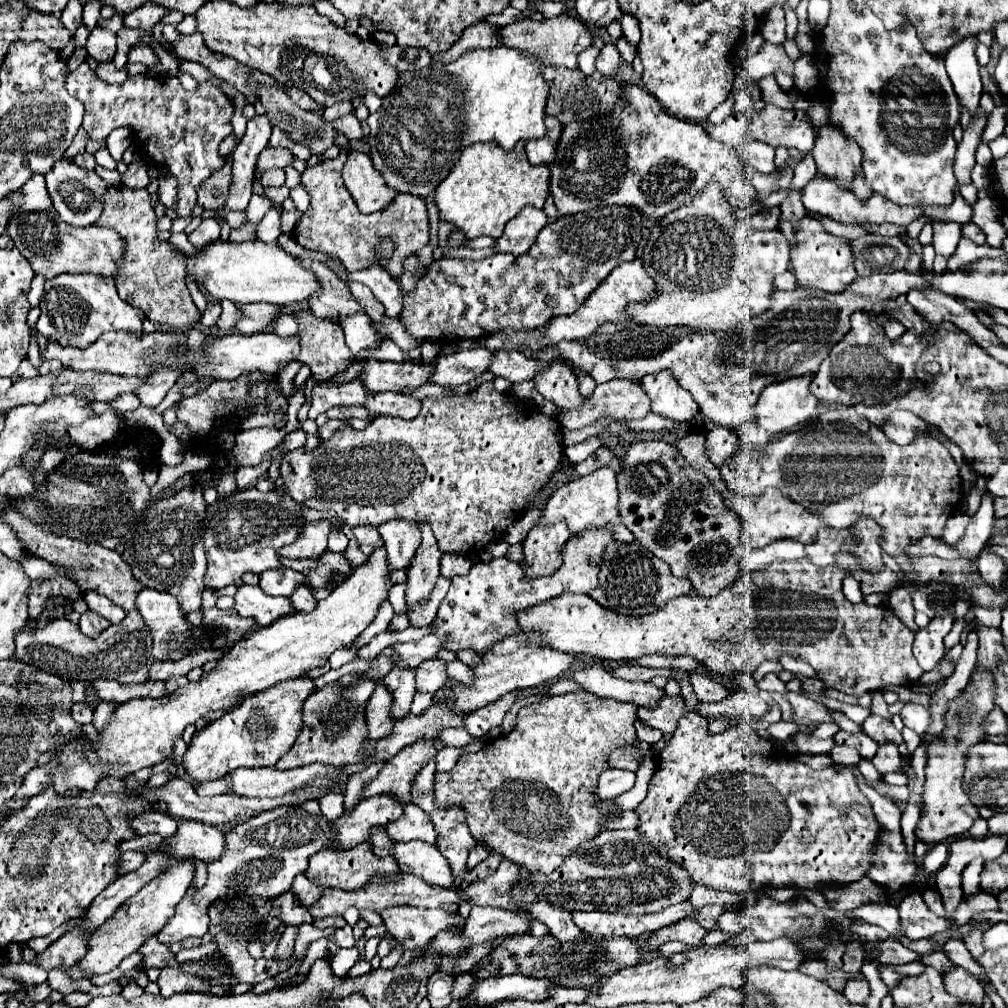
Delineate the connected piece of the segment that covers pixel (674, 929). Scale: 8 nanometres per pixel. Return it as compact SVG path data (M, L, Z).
M683 919L683 921L677 921L669 927L663 927L655 933L651 933L651 937L643 943L643 949L657 951L667 941L681 941L689 947L699 947L705 935L707 935L707 931L695 919Z

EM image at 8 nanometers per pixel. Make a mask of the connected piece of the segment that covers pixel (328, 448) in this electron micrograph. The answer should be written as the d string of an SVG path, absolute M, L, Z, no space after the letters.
M487 381L483 385L479 385L473 393L463 395L463 397L437 397L437 399L423 399L421 401L421 413L411 419L399 419L399 417L391 417L391 415L379 415L375 417L363 431L357 431L353 427L345 427L339 429L331 439L321 441L313 451L305 451L305 449L295 449L291 453L287 453L281 461L281 479L285 483L285 491L301 505L315 509L315 511L333 511L337 513L337 517L349 525L349 527L357 527L357 525L373 525L379 527L381 523L389 521L389 519L411 519L417 525L421 525L423 521L427 521L439 541L439 549L443 553L459 553L459 555L473 555L475 551L483 549L485 545L503 539L509 523L513 523L517 519L517 515L521 515L529 501L541 491L541 487L549 481L549 475L559 467L561 461L561 451L563 451L563 429L557 423L557 419L543 415L537 407L533 407L533 403L525 403L509 393L497 393L493 383Z

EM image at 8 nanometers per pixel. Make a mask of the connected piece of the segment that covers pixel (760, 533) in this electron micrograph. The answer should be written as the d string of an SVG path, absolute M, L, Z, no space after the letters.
M767 489L763 495L757 495L757 497L729 495L725 499L725 507L731 509L733 513L737 513L739 523L741 523L741 541L747 549L761 549L777 539L795 539L795 541L801 541L803 545L807 545L813 541L813 537L819 529L825 529L821 517L817 517L815 513L809 513L801 505L793 503L779 489Z

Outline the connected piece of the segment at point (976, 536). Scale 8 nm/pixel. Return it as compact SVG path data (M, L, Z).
M987 493L981 501L979 511L971 517L963 537L953 545L955 551L959 551L959 555L967 561L975 561L977 549L981 551L981 547L985 547L989 535L991 535L991 525L993 525L993 501L995 495Z

